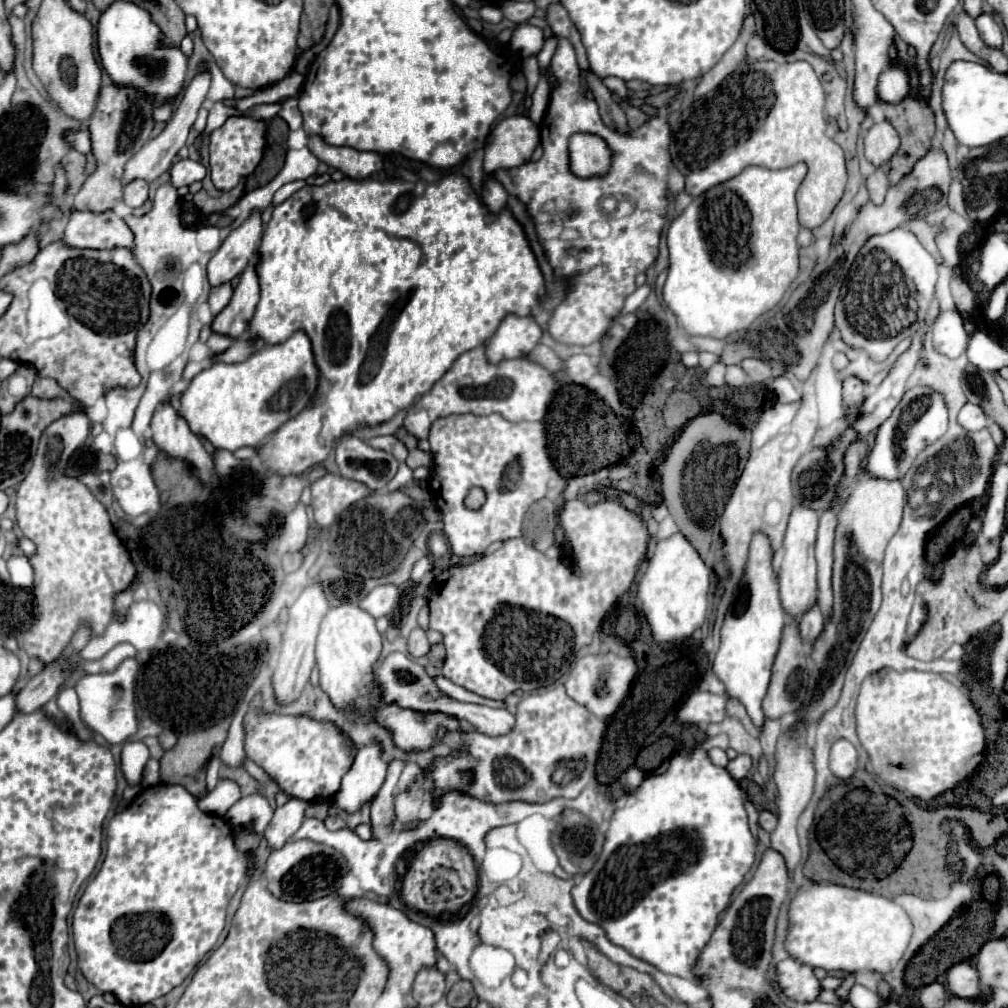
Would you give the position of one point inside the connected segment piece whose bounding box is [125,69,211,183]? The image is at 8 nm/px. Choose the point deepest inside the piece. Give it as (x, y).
(155, 157)

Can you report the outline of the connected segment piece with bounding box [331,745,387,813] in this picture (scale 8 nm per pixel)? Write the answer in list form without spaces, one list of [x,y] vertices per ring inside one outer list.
[[[369,745],[357,751],[351,769],[343,775],[339,791],[331,797],[333,809],[357,813],[375,797],[385,781],[387,761],[377,745]]]

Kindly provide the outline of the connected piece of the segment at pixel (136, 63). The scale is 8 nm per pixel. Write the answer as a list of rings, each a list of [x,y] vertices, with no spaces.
[[[115,1],[111,3],[99,17],[99,55],[103,69],[115,77],[113,85],[115,87],[133,87],[141,93],[145,93],[153,105],[163,105],[169,99],[175,99],[181,95],[185,87],[185,77],[187,77],[187,57],[177,45],[167,45],[165,43],[165,33],[161,27],[153,21],[151,13],[131,1]]]

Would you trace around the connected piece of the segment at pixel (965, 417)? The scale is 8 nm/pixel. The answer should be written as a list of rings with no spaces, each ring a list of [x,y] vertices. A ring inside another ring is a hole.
[[[965,403],[959,411],[959,425],[967,431],[981,431],[987,423],[985,411],[975,403]]]

